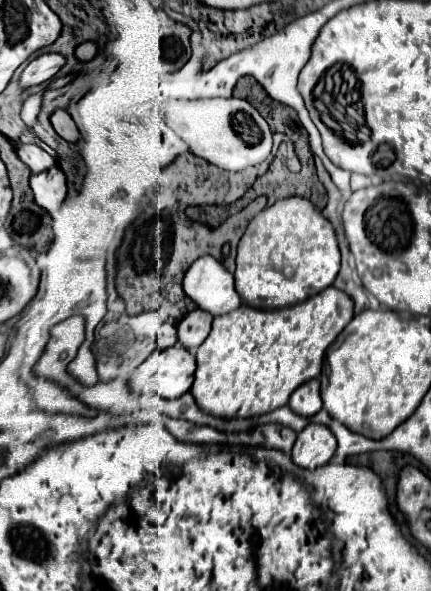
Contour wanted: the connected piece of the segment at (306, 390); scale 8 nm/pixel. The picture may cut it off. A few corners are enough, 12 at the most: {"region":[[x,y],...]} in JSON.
{"region":[[308,380],[290,396],[290,408],[312,416],[322,408],[320,382]]}

